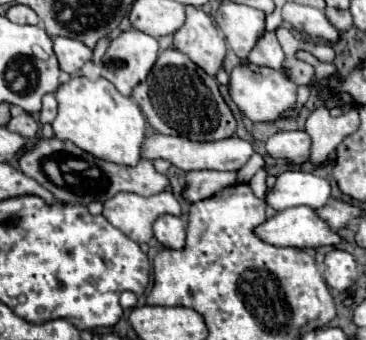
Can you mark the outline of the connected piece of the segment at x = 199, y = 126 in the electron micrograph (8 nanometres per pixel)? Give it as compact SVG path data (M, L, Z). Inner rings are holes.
M179 50L159 54L147 80L133 90L133 98L159 134L183 134L189 140L211 142L233 136L237 128L233 112L219 92L217 80Z

